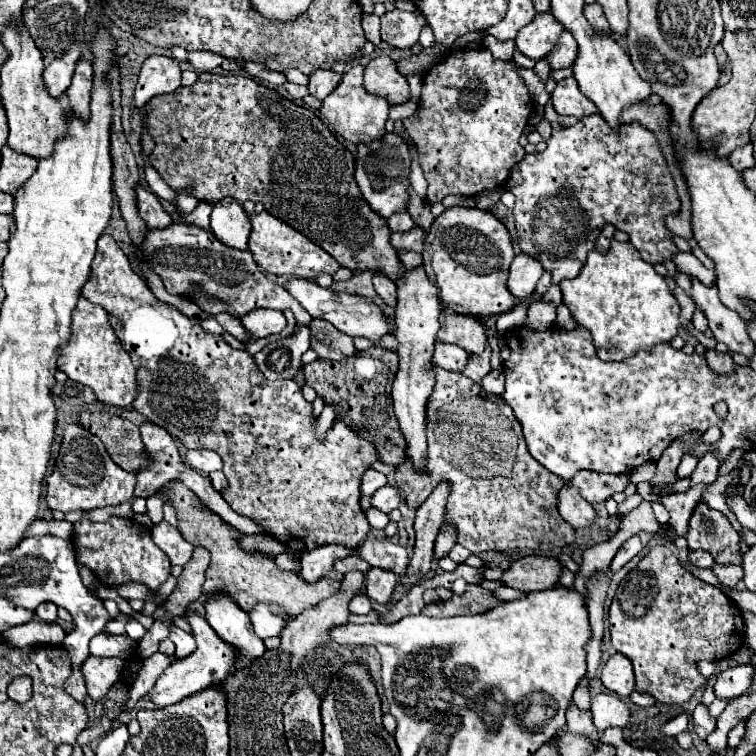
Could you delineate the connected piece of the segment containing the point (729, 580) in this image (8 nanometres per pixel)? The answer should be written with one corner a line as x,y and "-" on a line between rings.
714,565
712,567
714,575
718,580
728,587
735,587
738,581
742,579
742,567
740,565

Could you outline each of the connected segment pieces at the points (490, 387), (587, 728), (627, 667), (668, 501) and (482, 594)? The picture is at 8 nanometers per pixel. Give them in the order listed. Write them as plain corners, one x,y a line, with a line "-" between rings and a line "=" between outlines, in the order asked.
490,371
482,381
480,381
482,389
494,395
502,395
504,393
504,373
502,371
=
574,701
570,703
570,707
568,707
568,711
566,711
566,729
568,731
572,731
572,733
578,733
578,735
592,735
592,739
596,739
598,737
598,731
596,731
596,727
594,727
594,723
592,723
592,711
588,709
588,711
584,711
584,709
580,709
=
614,653
606,665
604,665
604,671
602,671
602,683
606,689
614,691
616,695
620,697
628,697
636,683
634,683
634,669
632,669
632,663
628,657
620,655
620,653
=
700,483
700,485
690,487
690,489
684,491
684,493
670,493
670,495
660,497
662,505
664,505
664,507
668,509
668,513
670,513
670,525
676,529
676,533
678,533
680,537
686,535
690,513
692,513
692,509
696,507
696,503
702,499
704,489
708,489
708,487
710,487
710,485
=
468,585
462,595
452,595
448,601
428,603
422,613
428,617
454,617
454,615
476,615
486,613
492,607
502,605
504,601
496,599
496,595
482,585

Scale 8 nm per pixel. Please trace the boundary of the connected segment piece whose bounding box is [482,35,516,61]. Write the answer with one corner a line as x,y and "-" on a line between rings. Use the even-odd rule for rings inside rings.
486,35
482,41
492,51
492,55
496,55
498,59
504,59
504,61
512,59
512,53
514,53
514,47
516,47
514,41
498,41
492,35

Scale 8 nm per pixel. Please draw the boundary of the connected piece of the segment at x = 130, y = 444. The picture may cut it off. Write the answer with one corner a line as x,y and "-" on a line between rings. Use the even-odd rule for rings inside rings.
84,411
80,423
102,439
112,461
124,471
138,473
154,463
148,457
134,423
108,411

